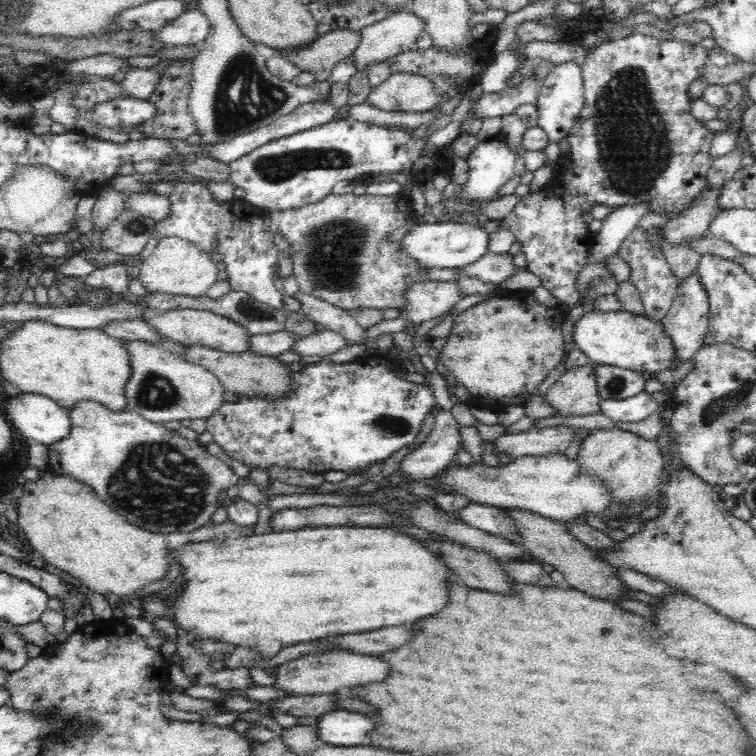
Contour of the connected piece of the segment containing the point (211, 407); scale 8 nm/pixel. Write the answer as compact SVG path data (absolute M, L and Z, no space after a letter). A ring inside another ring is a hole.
M120 340L130 356L130 378L125 386L125 408L142 415L146 422L162 424L172 420L207 419L222 406L222 384L209 370L175 356L167 347L154 342Z

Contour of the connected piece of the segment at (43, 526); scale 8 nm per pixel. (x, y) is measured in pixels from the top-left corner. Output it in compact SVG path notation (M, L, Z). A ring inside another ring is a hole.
M46 468L39 470L39 478L36 480L27 480L17 489L17 494L15 506L18 520L15 526L24 533L25 544L30 545L37 556L44 558L46 564L56 566L78 580L84 580L82 584L86 588L105 597L111 606L118 598L124 598L142 586L148 586L148 582L158 580L164 576L164 572L168 572L164 536L132 526L105 502L98 500L90 485L71 476L54 474Z

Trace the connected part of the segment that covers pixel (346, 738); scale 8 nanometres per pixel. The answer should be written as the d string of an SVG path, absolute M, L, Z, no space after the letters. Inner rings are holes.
M332 709L320 716L313 725L317 737L330 746L356 746L373 727L371 719L362 713Z

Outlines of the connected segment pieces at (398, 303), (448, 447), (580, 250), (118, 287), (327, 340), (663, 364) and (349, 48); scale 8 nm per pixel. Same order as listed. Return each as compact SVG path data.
M330 193L320 202L311 203L308 206L296 208L296 210L270 212L274 226L291 244L287 256L294 261L293 274L300 292L325 300L351 313L368 307L392 307L400 310L401 306L405 304L405 286L412 285L414 281L426 280L422 280L422 276L419 275L422 267L413 258L410 258L405 252L398 254L392 242L382 242L382 238L386 234L405 226L406 220L412 212L412 210L394 210L394 208L402 208L402 203L398 199L398 206L396 206L398 195L393 195L394 202L390 204L388 202L390 197L392 196L368 193L362 195Z
M440 409L426 441L400 460L393 472L394 476L403 476L409 482L426 481L446 468L455 460L458 447L462 447L457 426L450 411Z
M623 32L617 34L610 40L602 41L596 46L589 47L585 52L585 60L581 66L581 77L583 80L583 95L584 106L582 112L580 112L580 119L576 120L575 128L571 130L568 141L571 144L570 158L568 158L568 172L566 168L562 168L558 172L558 177L554 181L560 186L560 188L548 189L548 198L546 198L546 192L528 193L520 197L520 200L516 203L516 206L512 208L510 214L507 214L502 221L505 224L505 228L512 232L514 236L514 242L518 243L520 247L519 251L524 254L526 259L525 270L538 276L540 280L540 286L546 288L552 296L555 296L559 304L567 302L572 304L578 300L579 292L576 287L578 282L578 274L582 270L586 258L586 246L580 246L580 244L586 244L588 242L588 230L582 220L580 220L580 210L588 210L588 206L584 204L584 200L590 200L590 202L596 202L596 204L604 204L604 206L624 206L625 204L636 204L639 202L648 202L648 200L654 200L654 210L660 210L660 208L668 208L668 210L674 210L674 212L680 212L685 209L686 205L701 193L705 189L705 176L707 170L710 168L712 160L708 156L711 142L713 140L714 132L708 132L704 130L696 120L691 116L688 110L689 100L686 96L687 86L701 72L702 65L705 64L707 57L707 50L702 47L700 43L692 44L688 42L680 42L678 40L658 39L654 36L642 34L640 32Z
M126 261L113 262L102 268L96 268L84 279L86 286L97 289L106 289L111 293L123 293L128 291L128 281L132 275Z
M326 330L322 333L313 333L306 338L296 338L296 342L290 346L290 350L299 357L317 356L323 357L336 353L344 348L346 339L342 339L340 335L332 330Z
M622 308L618 311L586 311L572 324L570 340L590 363L617 366L634 372L658 372L673 365L676 358L674 343L662 331L662 325L654 326L646 316L631 314Z
M334 30L318 35L308 45L278 52L290 64L302 72L311 72L316 81L326 81L333 67L348 57L357 45L359 31Z

